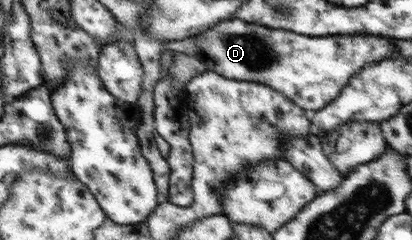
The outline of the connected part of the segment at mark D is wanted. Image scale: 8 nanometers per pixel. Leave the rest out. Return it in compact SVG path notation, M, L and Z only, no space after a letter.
M241 18L222 20L207 31L196 35L195 56L206 66L207 70L220 73L221 76L261 82L282 92L289 100L302 109L312 111L327 107L347 87L349 79L363 67L390 58L396 51L396 41L387 36L323 36L311 38L289 29L269 28L261 24L251 24Z

